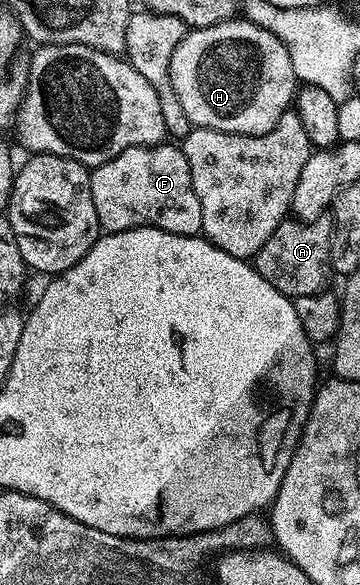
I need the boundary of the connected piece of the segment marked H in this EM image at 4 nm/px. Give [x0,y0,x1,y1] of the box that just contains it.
[170,17,298,135]

